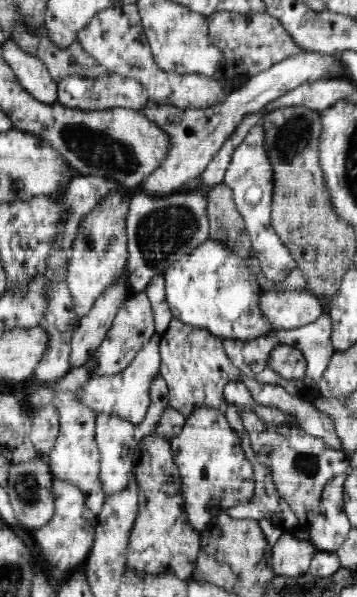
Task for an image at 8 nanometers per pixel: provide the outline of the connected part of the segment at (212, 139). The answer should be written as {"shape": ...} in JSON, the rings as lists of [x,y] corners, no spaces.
{"shape":[[[304,50],[303,53],[287,58],[266,71],[250,76],[243,87],[227,93],[221,103],[211,107],[178,109],[171,105],[146,104],[142,108],[144,114],[157,126],[164,128],[173,142],[168,158],[157,167],[155,173],[141,183],[140,189],[151,197],[169,197],[180,193],[185,184],[193,182],[195,177],[200,177],[205,171],[213,155],[223,147],[225,139],[229,139],[229,135],[235,133],[233,129],[237,129],[239,123],[243,123],[245,115],[263,111],[269,101],[279,99],[281,95],[285,95],[285,91],[299,87],[305,81],[327,79],[330,77],[330,72],[341,71],[341,60],[337,53],[321,55]]]}

